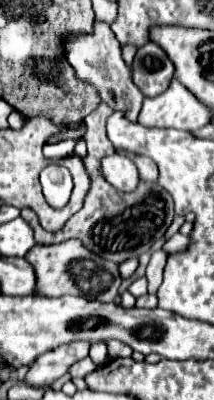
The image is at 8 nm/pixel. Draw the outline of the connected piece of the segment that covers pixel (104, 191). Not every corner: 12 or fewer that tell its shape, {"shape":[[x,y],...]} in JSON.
{"shape":[[92,186],[58,232],[22,210],[38,244],[80,238],[110,262],[138,258],[174,220],[162,186]]}

